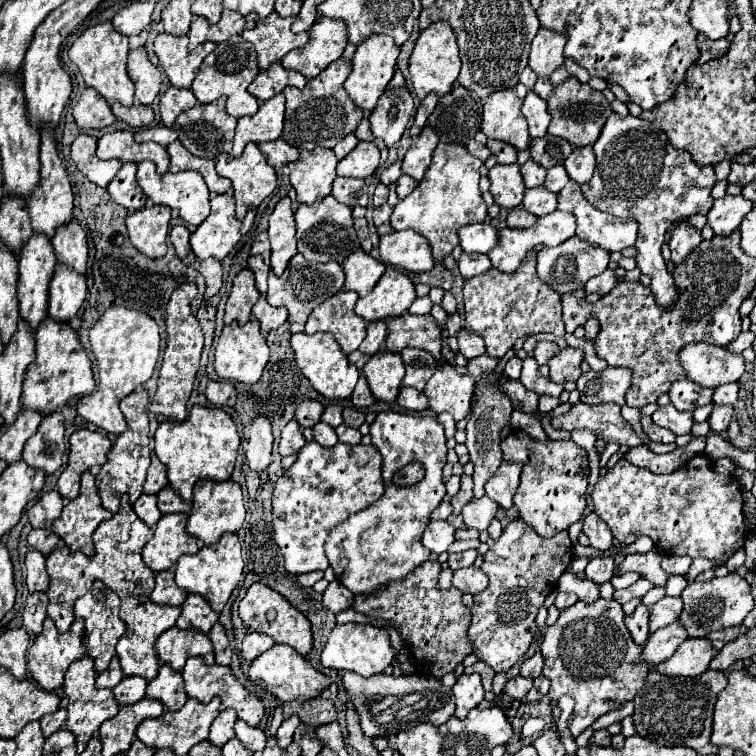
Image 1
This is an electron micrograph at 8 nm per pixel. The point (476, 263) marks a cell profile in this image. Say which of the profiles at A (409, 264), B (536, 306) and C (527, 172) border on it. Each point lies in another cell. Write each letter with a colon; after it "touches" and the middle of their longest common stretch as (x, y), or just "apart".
A: apart
B: touches (478, 274)
C: apart

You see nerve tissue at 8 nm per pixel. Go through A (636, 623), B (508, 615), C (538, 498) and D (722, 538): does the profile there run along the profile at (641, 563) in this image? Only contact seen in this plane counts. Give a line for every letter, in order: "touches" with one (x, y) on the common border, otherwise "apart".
A: apart
B: apart
C: apart
D: touches (659, 551)

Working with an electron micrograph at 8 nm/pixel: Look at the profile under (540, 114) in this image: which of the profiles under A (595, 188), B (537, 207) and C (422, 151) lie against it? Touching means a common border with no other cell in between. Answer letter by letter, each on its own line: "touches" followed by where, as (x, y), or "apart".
A: apart
B: apart
C: apart

